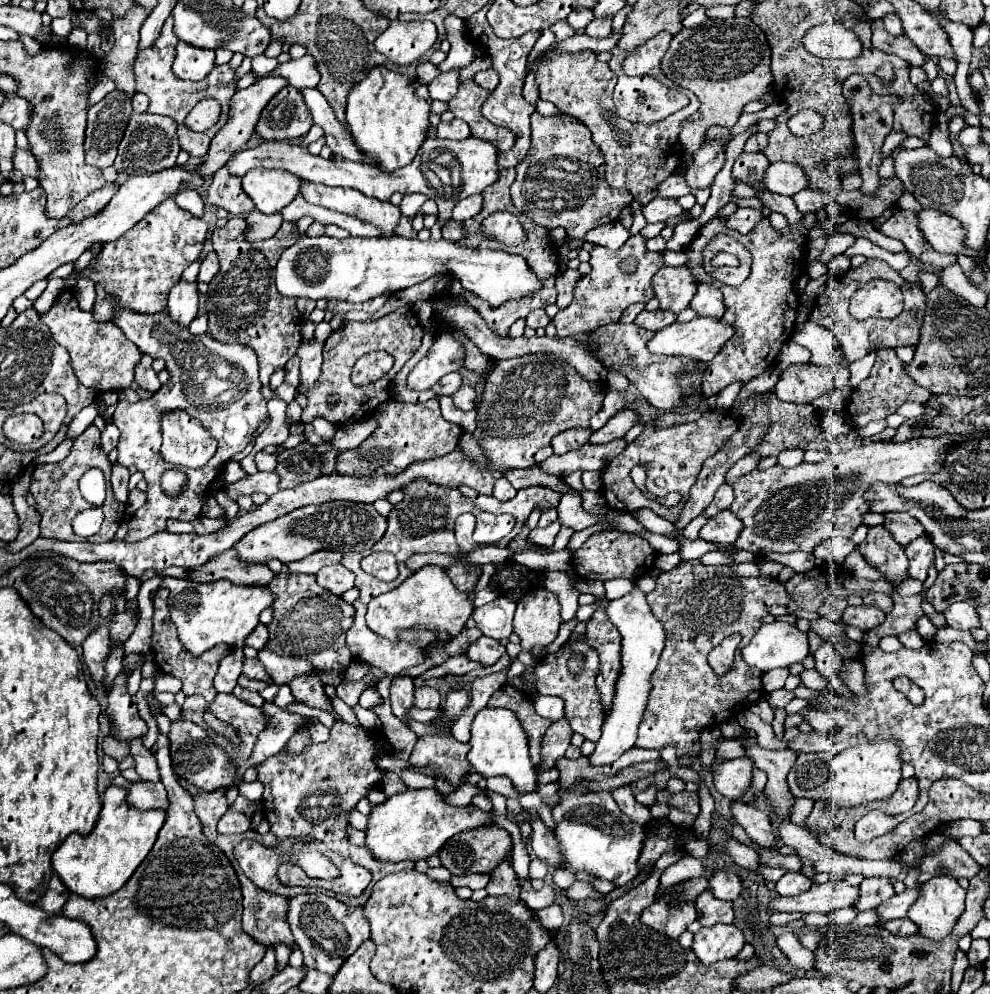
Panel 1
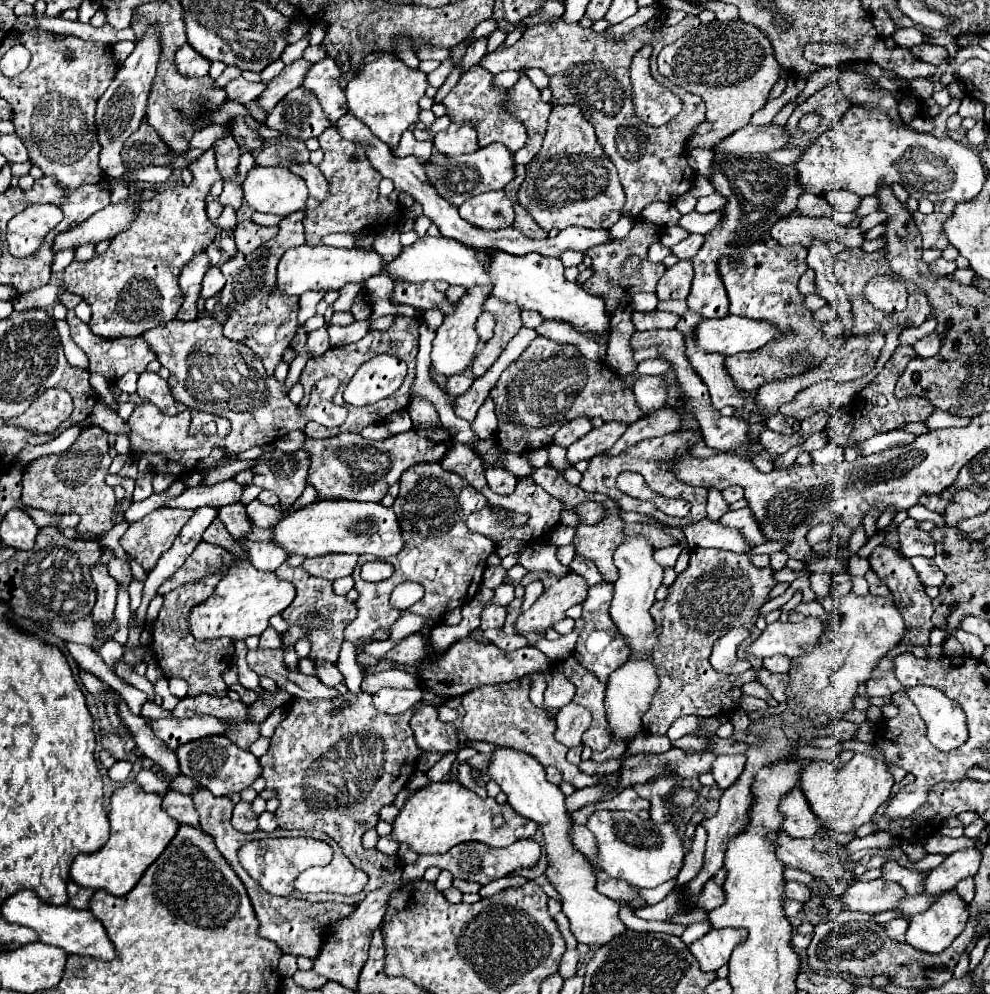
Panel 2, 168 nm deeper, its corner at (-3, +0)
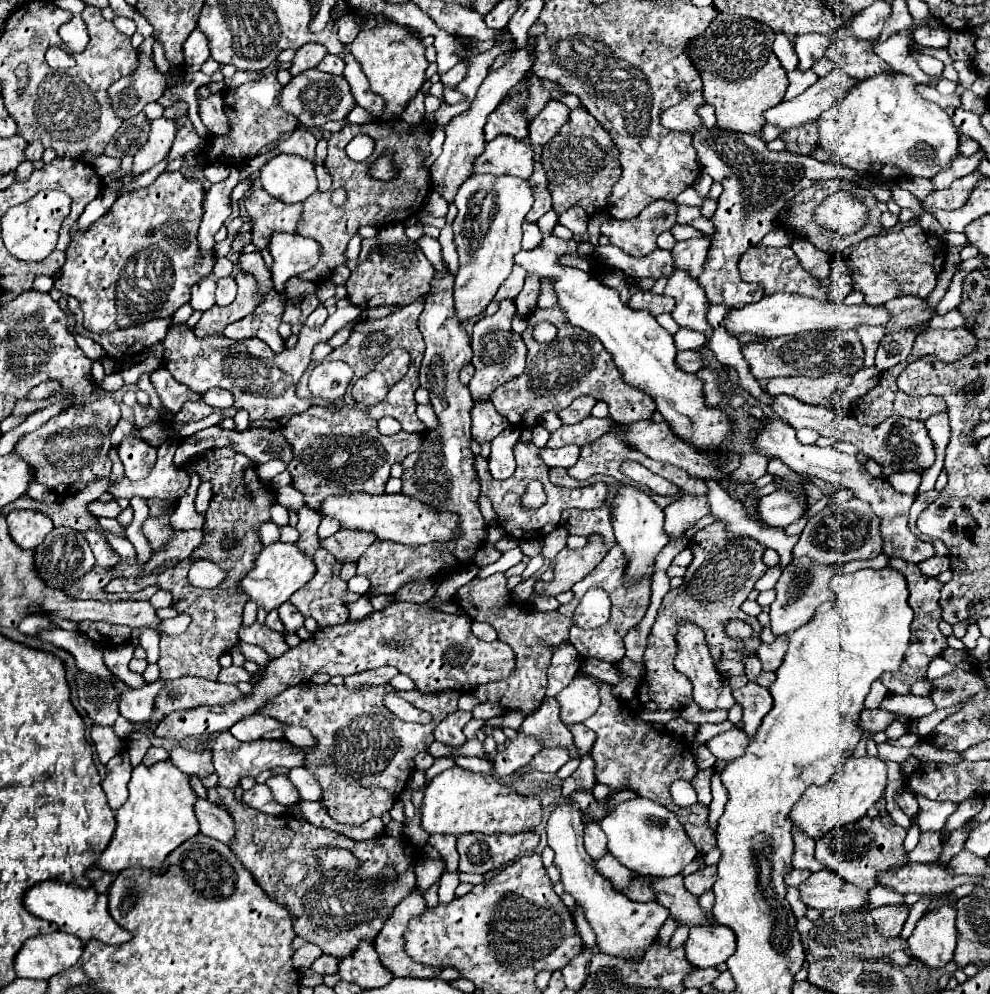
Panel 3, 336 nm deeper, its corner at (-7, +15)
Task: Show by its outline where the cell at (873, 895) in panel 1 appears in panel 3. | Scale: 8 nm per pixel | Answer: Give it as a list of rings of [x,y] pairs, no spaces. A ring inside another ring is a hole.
[[[960,826],[958,830],[954,830],[952,832],[952,836],[950,836],[950,840],[946,842],[946,844],[942,844],[942,856],[940,856],[940,860],[942,862],[950,862],[952,860],[952,856],[956,856],[962,848],[964,848],[964,840],[966,840],[966,836],[972,832],[972,828],[968,828],[968,826]]]

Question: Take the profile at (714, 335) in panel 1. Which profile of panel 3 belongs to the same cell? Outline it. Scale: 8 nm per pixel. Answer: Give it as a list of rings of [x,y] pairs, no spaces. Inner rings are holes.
[[[778,292],[764,296],[760,302],[746,304],[740,310],[730,310],[726,314],[726,330],[730,334],[740,332],[752,332],[756,336],[766,338],[780,338],[780,336],[794,336],[800,332],[812,332],[812,330],[854,330],[858,326],[886,326],[892,320],[890,312],[880,304],[856,304],[848,306],[844,302],[820,302],[810,296],[802,294],[790,294],[790,292]]]

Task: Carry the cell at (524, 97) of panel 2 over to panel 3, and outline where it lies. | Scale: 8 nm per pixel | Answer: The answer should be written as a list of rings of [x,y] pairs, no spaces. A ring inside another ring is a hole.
[[[560,102],[546,104],[546,108],[530,124],[530,144],[544,146],[550,138],[554,138],[558,134],[562,124],[566,124],[566,120],[570,120],[568,114],[570,114],[570,110],[566,104],[560,104]]]

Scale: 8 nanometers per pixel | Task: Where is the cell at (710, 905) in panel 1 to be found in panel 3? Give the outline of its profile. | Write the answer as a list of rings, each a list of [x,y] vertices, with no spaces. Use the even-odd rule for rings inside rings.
[[[572,804],[558,806],[550,814],[550,820],[546,822],[546,834],[548,846],[556,852],[554,864],[560,868],[564,890],[572,894],[578,904],[582,904],[586,920],[598,936],[600,952],[626,960],[640,960],[646,954],[646,948],[650,948],[650,944],[656,940],[658,930],[668,918],[668,910],[658,902],[630,902],[612,888],[610,880],[594,870],[592,858],[584,850],[584,826],[580,822],[580,812]]]

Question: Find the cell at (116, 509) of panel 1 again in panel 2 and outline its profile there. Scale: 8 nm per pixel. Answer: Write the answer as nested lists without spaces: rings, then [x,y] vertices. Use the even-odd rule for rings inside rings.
[[[88,425],[64,455],[40,457],[26,467],[22,501],[28,507],[54,515],[76,513],[80,517],[80,523],[76,525],[78,535],[82,539],[100,537],[112,529],[112,511],[116,507],[114,489],[104,481],[110,463],[112,457],[108,455],[108,433],[100,427]]]

